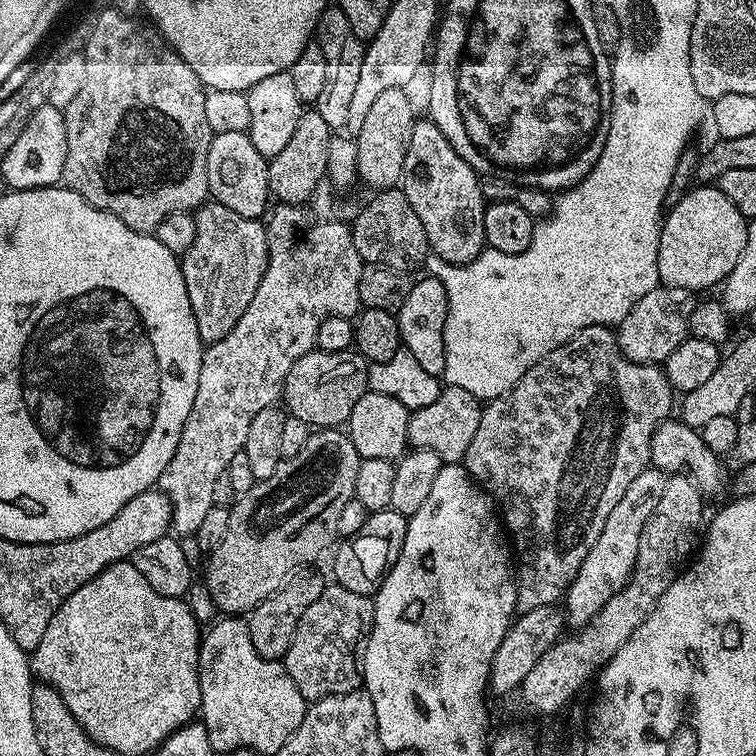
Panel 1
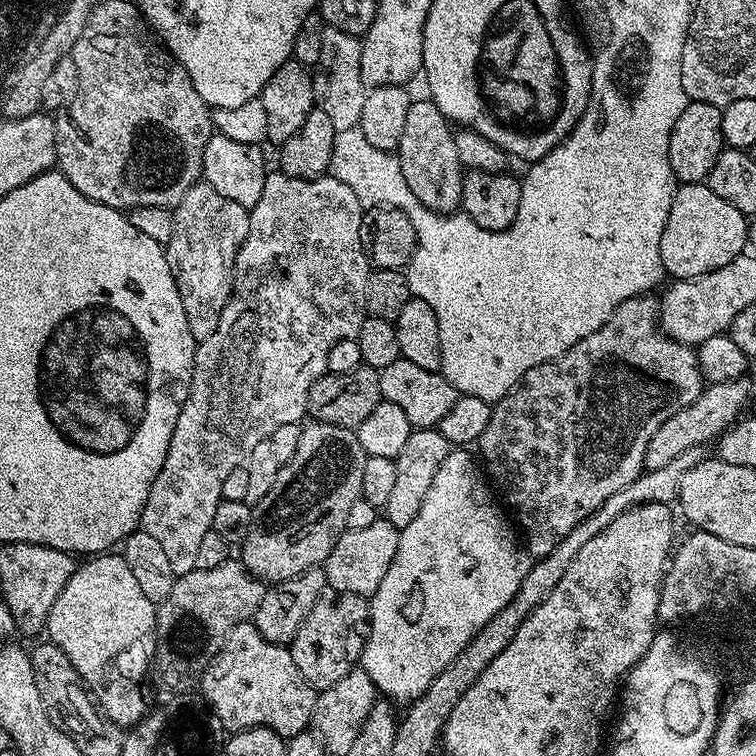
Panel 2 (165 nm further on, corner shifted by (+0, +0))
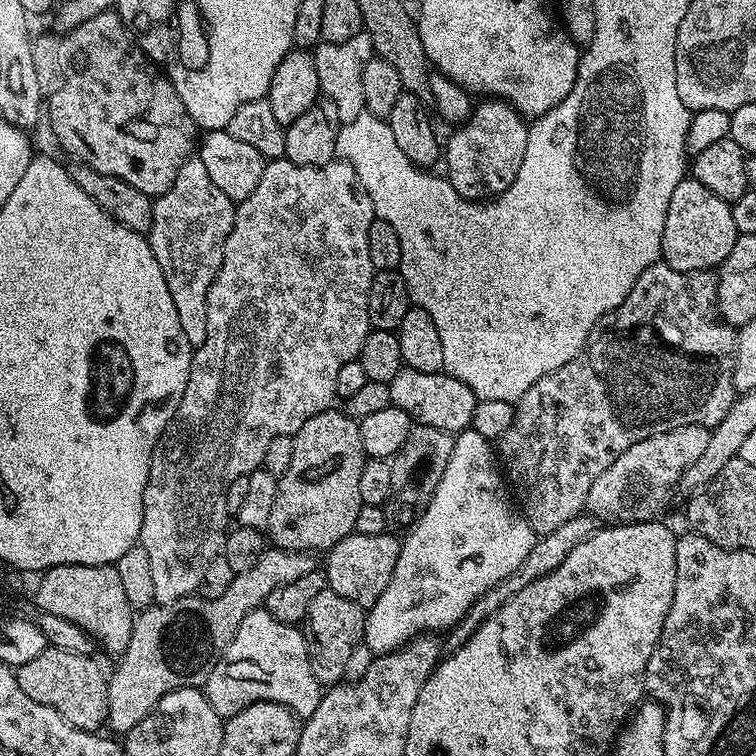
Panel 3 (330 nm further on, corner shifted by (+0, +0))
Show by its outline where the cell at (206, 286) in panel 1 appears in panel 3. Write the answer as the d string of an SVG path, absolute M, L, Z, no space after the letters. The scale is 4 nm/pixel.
M193 154L178 170L170 190L155 197L152 202L154 222L146 233L148 245L162 266L166 286L170 286L170 298L174 298L174 310L178 310L178 322L182 322L182 334L193 349L206 342L206 294L222 266L224 243L234 226L236 204L210 182L210 173Z

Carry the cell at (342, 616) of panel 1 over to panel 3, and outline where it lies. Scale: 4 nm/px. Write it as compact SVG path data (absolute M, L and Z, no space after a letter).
M327 586L314 597L314 602L310 602L302 631L308 647L310 670L314 670L314 678L318 678L321 686L335 686L344 680L346 662L354 646L364 639L365 619L365 609L350 602L350 598L342 598L342 594L334 594L334 590Z

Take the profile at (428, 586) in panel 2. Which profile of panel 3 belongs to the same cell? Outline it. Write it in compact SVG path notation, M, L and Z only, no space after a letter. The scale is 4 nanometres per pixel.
M471 426L455 433L450 462L446 462L446 470L442 470L438 490L434 490L426 510L403 537L390 586L386 586L386 590L382 590L382 598L367 609L362 643L373 654L392 652L415 636L440 634L453 628L462 614L470 610L478 594L486 594L490 586L498 586L498 582L509 576L526 554L530 554L530 546L534 546L537 535L507 496L510 492L498 467L493 441L482 438L482 434L475 432Z

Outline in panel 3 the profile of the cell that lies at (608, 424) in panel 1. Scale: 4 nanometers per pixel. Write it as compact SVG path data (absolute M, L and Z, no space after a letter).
M657 262L646 266L642 274L638 274L638 282L630 286L630 294L614 310L610 310L590 330L584 348L566 366L558 366L550 374L538 378L520 400L515 401L516 413L514 420L502 434L498 441L498 460L502 465L503 475L518 501L519 511L537 536L550 534L550 530L562 526L562 522L570 522L570 518L581 515L585 511L590 486L594 486L594 478L622 454L622 450L630 450L634 442L642 442L642 438L650 438L654 434L662 434L666 430L674 430L678 426L702 426L714 429L726 414L730 414L730 406L736 401L738 395L734 386L734 358L736 357L736 328L720 319L716 311L716 276L711 271L706 272L679 272L669 264Z

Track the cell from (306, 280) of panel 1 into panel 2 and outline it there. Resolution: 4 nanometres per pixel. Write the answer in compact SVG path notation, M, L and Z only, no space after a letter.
M279 170L269 171L266 186L262 186L262 198L258 198L258 202L248 213L250 230L238 250L232 296L222 310L218 330L214 330L214 334L210 334L210 338L197 343L188 397L178 414L178 422L174 426L174 434L170 438L170 450L166 450L166 462L162 462L162 470L158 470L158 478L154 478L154 482L150 486L150 494L146 498L144 509L140 515L139 527L146 534L150 534L150 538L156 539L162 545L166 559L170 562L170 570L174 570L176 577L184 576L187 572L193 572L197 568L198 549L202 546L203 536L212 531L214 510L218 510L222 499L222 482L226 482L230 470L241 467L254 450L254 446L258 446L258 442L266 440L270 434L274 434L274 430L278 430L278 426L300 424L305 419L311 387L315 385L316 380L321 379L328 372L330 350L334 350L334 346L338 346L340 340L354 340L360 333L360 327L368 310L366 286L370 271L368 256L364 252L360 237L365 211L364 205L358 202L358 194L354 194L354 190L350 190L350 186L346 186L346 182L338 182L338 178L334 178L330 174L319 176L313 180L303 180L287 176L286 173Z

